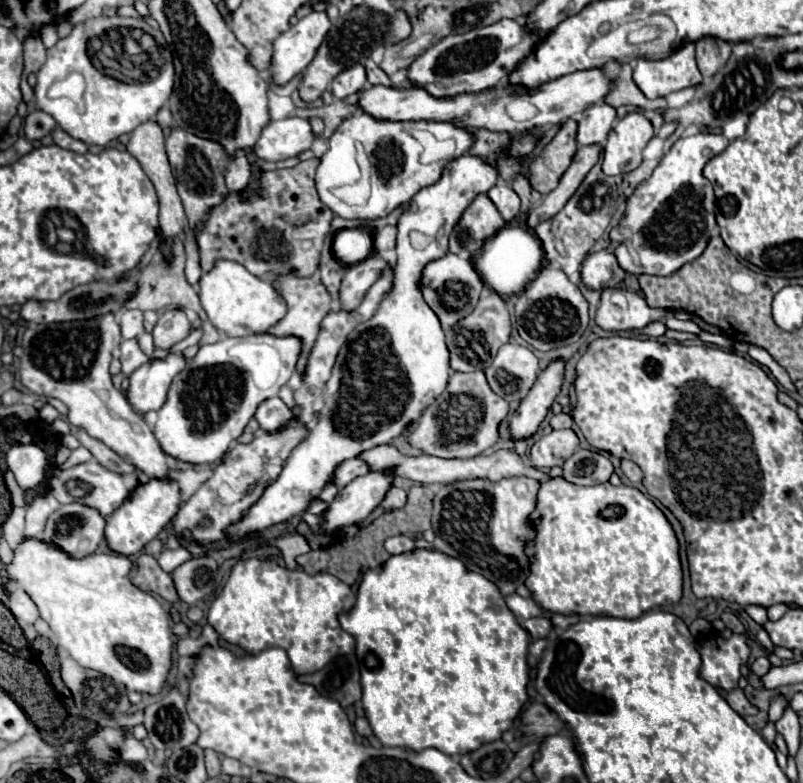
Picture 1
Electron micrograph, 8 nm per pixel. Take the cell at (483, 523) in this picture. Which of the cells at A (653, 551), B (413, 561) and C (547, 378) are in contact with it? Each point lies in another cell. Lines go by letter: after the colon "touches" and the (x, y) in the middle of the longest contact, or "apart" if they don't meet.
A: touches (527, 555)
B: touches (472, 571)
C: apart

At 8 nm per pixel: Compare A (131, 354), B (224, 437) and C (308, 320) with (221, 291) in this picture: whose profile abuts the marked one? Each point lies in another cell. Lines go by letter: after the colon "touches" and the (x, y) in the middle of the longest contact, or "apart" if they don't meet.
A: apart
B: touches (244, 336)
C: touches (285, 303)

